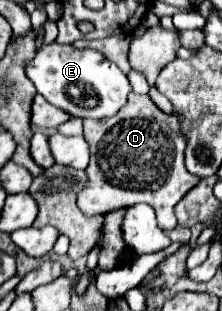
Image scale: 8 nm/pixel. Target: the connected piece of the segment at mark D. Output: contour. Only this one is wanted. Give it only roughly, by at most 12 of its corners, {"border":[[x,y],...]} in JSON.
{"border":[[149,95],[85,119],[85,215],[147,203],[163,231],[201,181]]}

